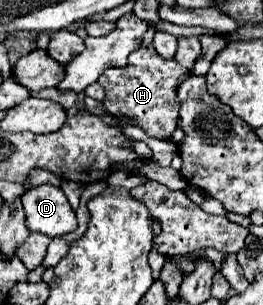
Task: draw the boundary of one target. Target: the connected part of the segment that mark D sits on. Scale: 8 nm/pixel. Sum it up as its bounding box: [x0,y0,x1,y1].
[21,184,77,238]

